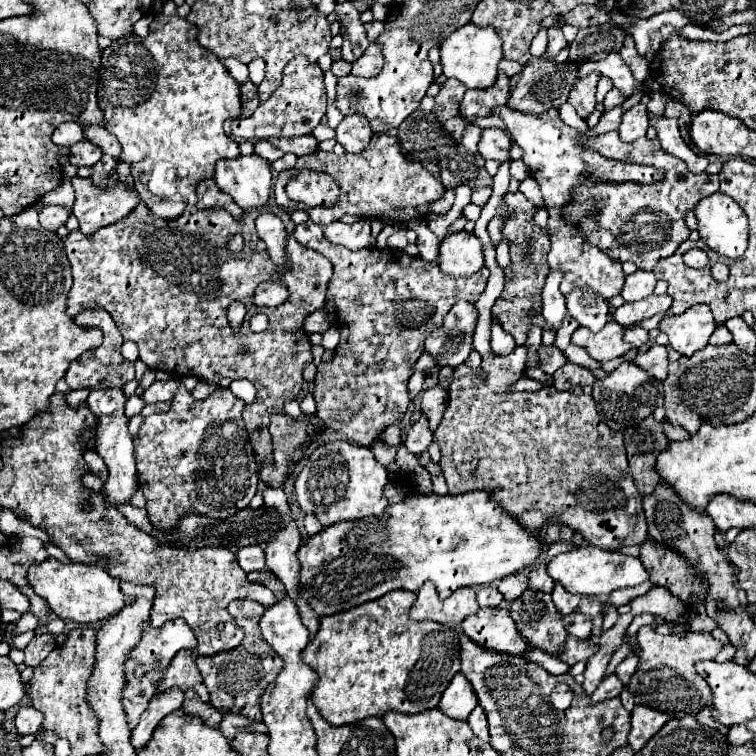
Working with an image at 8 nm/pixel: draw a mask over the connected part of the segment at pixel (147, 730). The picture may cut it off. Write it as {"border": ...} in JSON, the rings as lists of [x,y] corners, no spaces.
{"border":[[[171,688],[167,692],[159,692],[149,700],[147,710],[141,714],[141,720],[137,724],[137,728],[131,734],[131,746],[135,750],[141,750],[143,744],[149,742],[149,738],[153,736],[155,726],[159,724],[161,718],[165,718],[167,714],[179,710],[183,704],[183,690]]]}

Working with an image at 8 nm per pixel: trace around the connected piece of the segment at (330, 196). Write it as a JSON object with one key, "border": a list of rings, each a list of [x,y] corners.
{"border":[[[297,172],[297,176],[293,176],[287,184],[287,196],[307,208],[331,208],[337,204],[339,188],[325,172]]]}

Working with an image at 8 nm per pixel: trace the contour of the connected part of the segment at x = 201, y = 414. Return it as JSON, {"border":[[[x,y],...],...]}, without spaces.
{"border":[[[179,386],[171,400],[169,412],[157,412],[145,418],[137,434],[139,444],[135,448],[135,456],[139,486],[147,500],[145,508],[149,512],[149,520],[157,524],[157,528],[173,528],[177,520],[187,512],[197,512],[211,518],[229,518],[237,510],[249,506],[249,500],[257,492],[259,478],[251,440],[241,418],[243,408],[243,400],[237,398],[229,388],[217,388],[205,400],[195,400],[185,386]]]}

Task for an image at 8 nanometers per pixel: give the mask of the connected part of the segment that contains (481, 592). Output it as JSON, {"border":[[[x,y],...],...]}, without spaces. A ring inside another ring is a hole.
{"border":[[[495,584],[491,586],[481,586],[477,588],[477,600],[479,600],[479,606],[491,606],[491,608],[497,608],[497,606],[503,606],[505,598],[501,596],[501,592],[497,590]]]}

